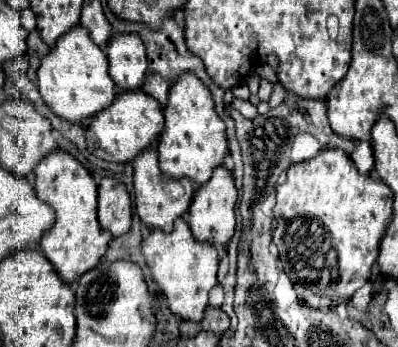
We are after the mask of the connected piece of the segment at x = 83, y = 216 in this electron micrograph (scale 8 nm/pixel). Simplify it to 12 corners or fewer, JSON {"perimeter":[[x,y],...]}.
{"perimeter":[[56,148],[34,190],[56,212],[40,248],[74,282],[112,240],[96,218],[98,184]]}

